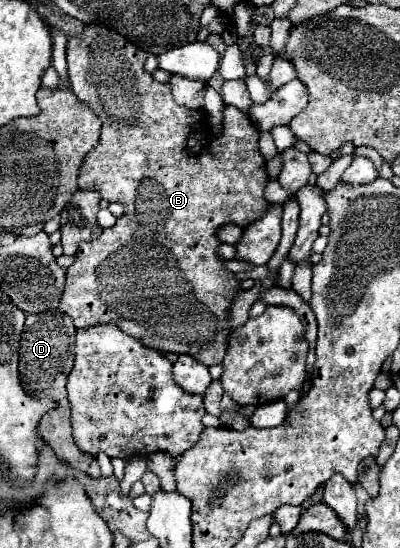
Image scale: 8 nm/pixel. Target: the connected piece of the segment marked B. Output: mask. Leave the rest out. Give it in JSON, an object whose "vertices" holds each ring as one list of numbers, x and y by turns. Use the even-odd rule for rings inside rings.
{"vertices":[[87,26,83,36,79,36,77,40,69,40,67,42,67,66,69,66,69,80,71,80,71,88,77,96,77,100,81,100,85,106,89,106,91,112,95,112,101,120,101,138,97,142,97,146,93,148,93,152,89,152,85,156,85,164,81,166,79,170,79,188,89,188,89,190,95,190,101,194,103,200,107,202,119,202,125,206,125,214,117,220,115,226,111,228,105,228,103,234,97,238,97,240,91,240,91,242,81,242,79,244,79,250,77,250,77,260,73,266,67,268,67,282,65,282,65,290,63,290,63,296,61,296,61,304,59,308,63,308,65,314,69,314,73,318,73,324,77,330,87,330,91,326,97,326,97,324,117,324,125,334,141,340,145,346,149,348,155,348,155,350,161,350,161,352,175,352,175,354,191,354,197,362,205,364,205,366,211,366,211,364,221,364,225,352,227,352,227,336,229,336,229,310,231,310,231,304,233,300,243,292,241,290,241,280,235,278,233,272,229,272,225,268,225,260,221,256,217,256,217,248,221,246,221,240,217,238,217,230,225,224,235,224,235,226,241,226,245,228,247,224,255,222,257,218,261,218,267,210,267,202,263,198,263,190,265,190,265,184,269,182,269,176,267,176,267,170,265,170,265,158,261,156,259,152,259,130,253,126,253,122,249,120,247,114,243,114,241,110,237,110,235,106,225,106,223,108,223,128,221,132,211,132,209,128,209,120,207,120,207,112,197,108,197,110,191,110,191,108,185,108,185,106,179,106,171,94,171,86,169,84,163,84,163,82,157,82,147,70,145,70,145,58,147,58,147,52,133,46,131,42,127,42,125,38,121,38,117,32,109,32,101,26],[197,130,203,130,203,136,205,136,205,146,195,152,195,154,189,154,189,148,187,148,187,142,189,138,197,132],[179,324,183,326,201,326,199,330,187,334,187,338,179,338]]}

